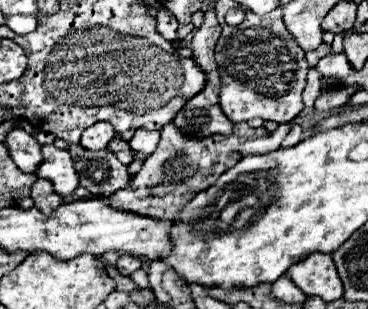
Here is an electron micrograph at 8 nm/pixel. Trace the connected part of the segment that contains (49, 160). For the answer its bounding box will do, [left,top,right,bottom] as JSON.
[38,144,80,198]

